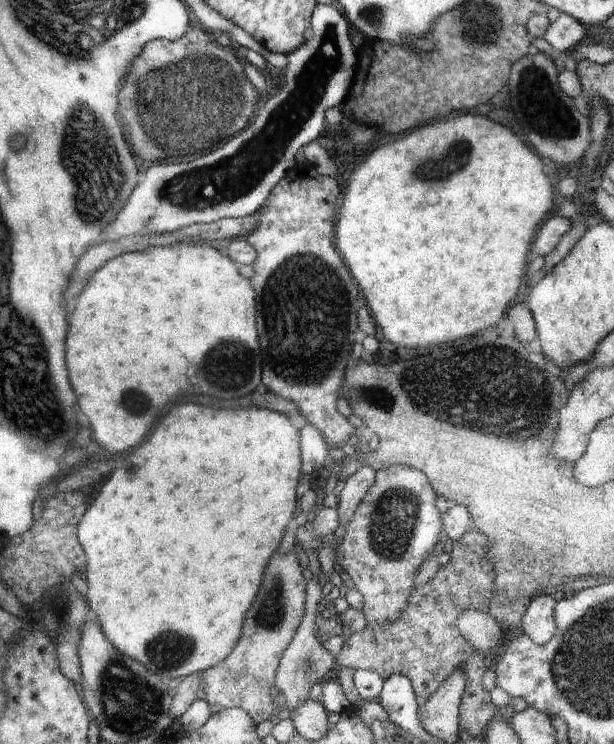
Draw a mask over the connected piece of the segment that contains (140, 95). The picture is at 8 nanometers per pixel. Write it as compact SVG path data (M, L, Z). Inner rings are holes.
M194 19L182 39L153 39L147 43L143 54L135 58L135 68L131 68L127 84L123 84L123 92L119 92L119 96L123 96L123 100L119 100L119 112L123 112L123 124L127 128L131 150L139 158L148 164L151 162L150 166L183 163L208 154L210 149L207 148L211 148L211 152L220 149L241 134L249 126L247 124L262 93L249 82L243 72L243 64L232 51L225 49L215 40L214 33Z

